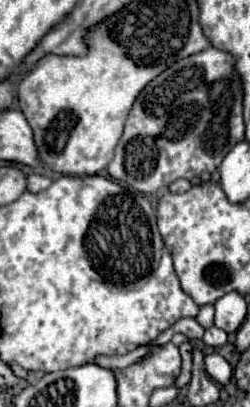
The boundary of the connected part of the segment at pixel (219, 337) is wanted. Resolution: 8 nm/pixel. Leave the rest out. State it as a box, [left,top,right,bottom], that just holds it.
[203,327,229,347]

